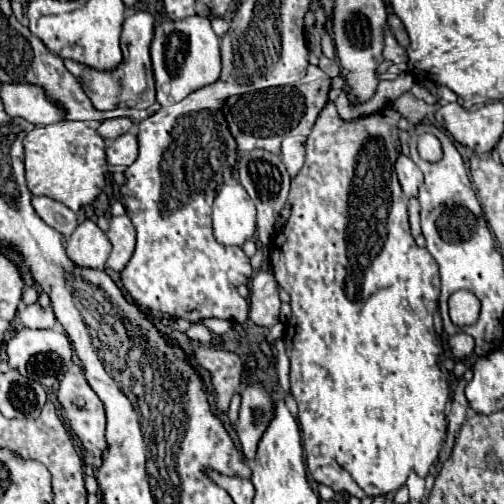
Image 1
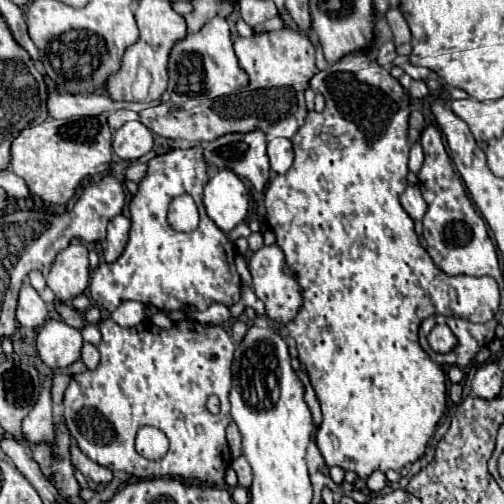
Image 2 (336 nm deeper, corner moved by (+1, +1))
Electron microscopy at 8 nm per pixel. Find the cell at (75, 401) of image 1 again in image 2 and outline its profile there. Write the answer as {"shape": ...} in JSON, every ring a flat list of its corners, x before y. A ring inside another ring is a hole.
{"shape":[[104,317,102,323,98,325,100,333,102,333,102,341,98,345,100,349,100,363,96,369,92,371,86,371,86,373,80,373,80,375,74,375,70,379,70,385,64,393,64,419,66,419,66,427,70,431,70,435,76,439,78,447,96,463,112,469,112,471,126,471,130,475,136,475,136,477,174,477,174,479,188,479,188,477,196,477,200,481,206,481,206,483,212,483,212,485,222,485,224,483,224,473,232,461,230,457,230,449,228,449,228,443,226,443,226,425,232,421,230,417,230,401,228,401,228,395,230,395,230,387,232,387,232,373,231,366,234,356,234,341,223,326,220,325,202,325,198,321,192,321,192,319,184,319,184,321,178,321,172,325,172,329,160,329,160,327,154,327,150,321,144,321,136,327,120,327,114,319,110,317],[208,395,218,395,220,399,220,413,218,415,212,415,208,409,206,409,206,399],[144,425,152,425,152,427,158,427,162,429,162,433,168,437,170,441,170,449,168,453,158,459,158,461,150,461,150,459,144,459,142,455,136,453,134,449,134,439,136,439,136,431]]}

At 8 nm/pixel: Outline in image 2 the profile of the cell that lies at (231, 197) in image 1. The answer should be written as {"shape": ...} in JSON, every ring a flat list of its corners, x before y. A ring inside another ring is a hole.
{"shape":[[230,169,218,171,204,187,204,207,208,217,224,231,232,231,244,221,250,205,250,191]]}

